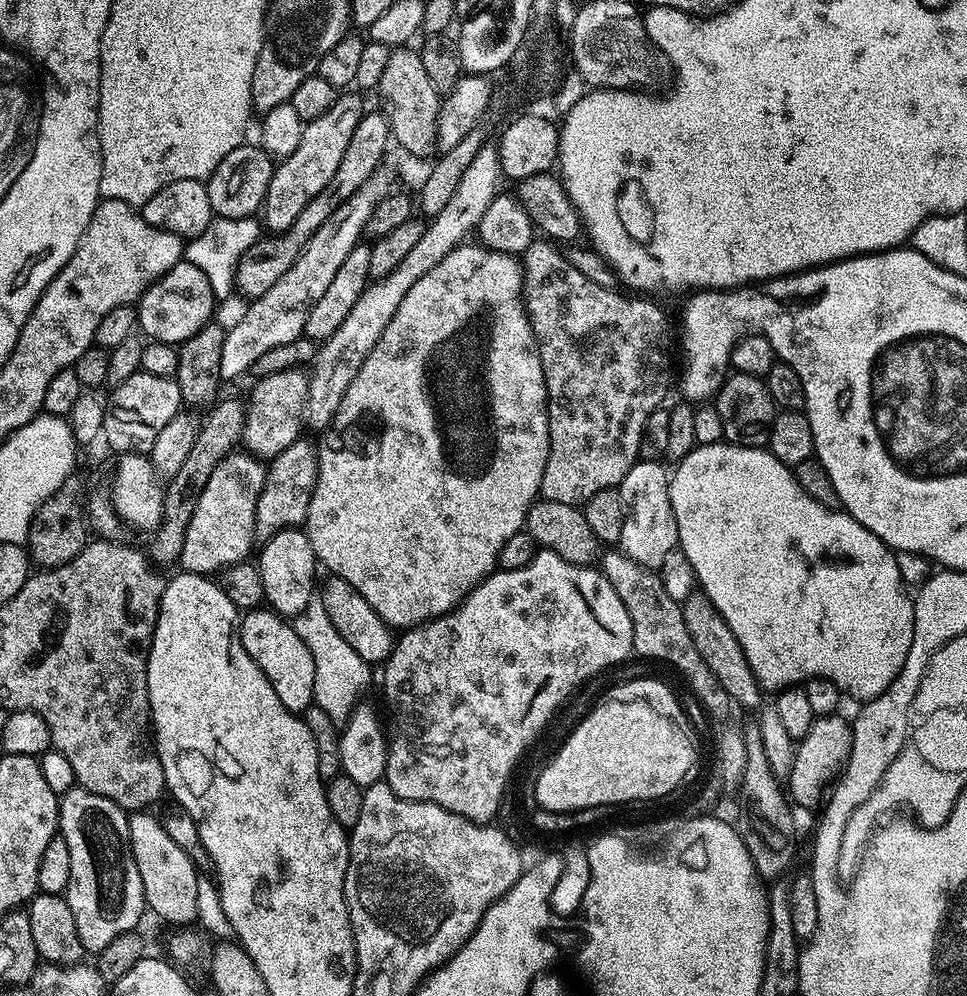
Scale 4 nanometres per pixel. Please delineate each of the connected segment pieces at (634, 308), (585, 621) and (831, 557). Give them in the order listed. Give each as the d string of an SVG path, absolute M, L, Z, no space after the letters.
M544 238L533 239L530 245L524 253L522 253L522 273L524 276L524 285L522 287L522 301L523 309L528 314L528 321L532 327L532 333L536 336L536 343L540 350L540 361L542 362L542 374L544 375L544 381L546 382L546 390L548 391L548 429L550 430L550 451L546 458L546 470L542 474L542 482L540 483L540 496L550 502L566 502L567 504L575 504L577 506L584 506L588 500L594 498L599 491L604 491L607 488L615 489L622 482L622 478L626 478L626 474L636 464L638 457L640 456L640 445L644 443L644 427L646 422L650 418L650 414L654 414L654 410L661 407L665 403L664 399L668 396L668 383L673 383L674 372L672 376L672 344L674 348L674 340L668 337L668 320L664 317L664 312L656 304L651 304L651 299L637 298L635 295L623 296L620 290L616 288L603 288L598 286L598 282L590 282L590 278L586 278L586 274L581 274L580 271L574 270L574 266L570 266L570 262L566 262L563 251L555 243L549 242Z
M547 550L537 551L536 557L518 570L497 570L482 581L458 607L433 620L426 621L416 628L399 633L393 643L392 653L383 661L384 696L388 699L388 720L386 716L386 735L388 737L388 757L384 780L394 794L403 800L430 802L472 820L475 824L488 824L497 819L500 800L506 795L504 787L512 776L512 767L520 760L520 755L528 748L528 743L548 724L548 719L556 712L556 707L579 686L583 680L591 678L595 672L616 664L619 660L631 657L632 623L622 598L614 594L614 586L604 577L603 571L592 566L571 564L566 558Z
M721 442L719 444L701 444L692 449L690 454L686 454L675 465L674 471L671 473L668 485L670 486L670 506L674 510L674 518L678 522L678 545L679 551L684 551L684 556L688 559L688 564L692 567L692 572L696 575L696 580L702 591L710 598L710 602L714 602L714 606L722 614L722 618L726 618L726 622L730 626L730 630L734 630L734 638L738 638L738 642L744 651L746 662L750 662L750 670L754 674L756 683L760 685L765 693L775 694L783 692L784 689L793 686L803 685L809 676L821 676L827 680L833 680L841 693L845 697L853 696L857 702L870 701L878 698L886 690L886 686L890 686L890 682L894 682L894 678L898 676L898 670L902 670L903 663L906 662L907 654L910 653L911 638L914 636L914 610L912 609L913 597L910 595L909 589L906 587L902 578L902 574L898 570L898 562L896 561L896 552L889 548L887 544L882 542L882 538L878 538L878 534L874 534L870 530L866 530L866 526L862 526L862 522L858 522L851 514L843 510L835 508L827 508L822 506L822 502L818 502L814 498L810 498L810 494L806 494L806 490L802 490L802 486L796 481L795 471L789 465L782 463L774 453L769 452L764 446L749 446L747 444L730 444Z

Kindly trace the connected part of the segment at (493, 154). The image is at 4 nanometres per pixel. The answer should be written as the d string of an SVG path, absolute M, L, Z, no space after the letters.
M491 146L480 148L466 174L462 174L458 190L454 190L454 198L450 198L450 202L446 202L446 206L442 206L442 210L431 217L432 222L427 225L422 238L411 247L406 258L385 277L373 279L362 298L354 302L350 314L346 314L346 322L342 322L342 326L334 330L330 339L319 345L316 358L310 365L306 402L303 403L301 423L307 431L314 430L318 434L331 425L333 415L341 404L342 394L353 381L354 374L358 374L362 362L366 362L370 350L374 350L378 338L382 338L382 330L390 326L390 318L394 318L398 306L402 306L402 298L406 298L410 286L414 286L414 282L418 282L422 274L434 270L434 266L438 266L438 262L442 262L446 254L450 254L469 239L468 234L477 229L482 214L486 214L486 206L490 206L490 202L494 202L498 195L499 188L496 187L500 180L502 181L502 173L499 151Z

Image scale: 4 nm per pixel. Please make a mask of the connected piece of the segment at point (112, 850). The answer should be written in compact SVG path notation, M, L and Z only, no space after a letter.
M79 786L65 792L59 801L58 832L63 836L66 846L70 846L70 882L66 899L70 914L74 914L74 926L78 926L78 938L85 953L99 954L106 946L110 946L110 942L114 942L114 938L118 938L118 934L133 931L137 927L136 923L146 916L142 877L138 875L138 866L130 846L129 813L110 802L110 798L102 798Z

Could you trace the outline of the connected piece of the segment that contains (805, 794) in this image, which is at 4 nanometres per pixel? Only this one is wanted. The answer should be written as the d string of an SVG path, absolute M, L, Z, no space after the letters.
M837 714L817 718L810 726L806 738L802 738L795 745L792 768L786 777L786 792L797 809L819 809L825 803L826 793L839 780L850 758L853 745L852 726L842 717L843 715Z

